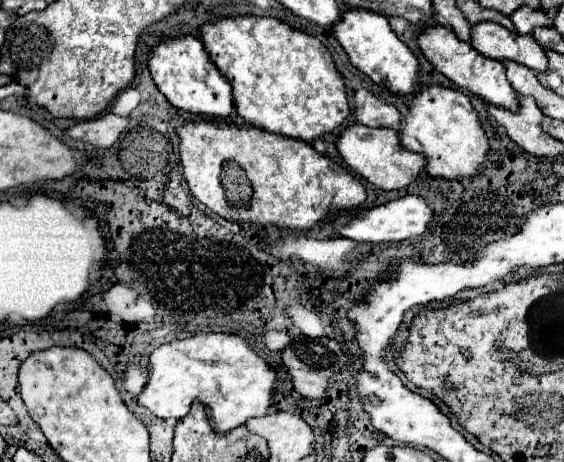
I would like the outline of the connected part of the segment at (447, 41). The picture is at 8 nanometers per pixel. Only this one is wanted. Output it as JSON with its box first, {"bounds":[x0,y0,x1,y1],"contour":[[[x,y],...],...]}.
{"bounds":[416,26,518,112],"contour":[[[428,26],[424,28],[418,38],[416,38],[422,54],[430,60],[430,64],[442,72],[444,76],[448,76],[456,86],[466,88],[468,92],[480,96],[484,102],[494,104],[498,108],[508,108],[512,112],[518,110],[516,104],[516,92],[512,90],[512,86],[508,84],[506,78],[506,68],[502,62],[492,60],[492,58],[484,58],[480,52],[476,52],[468,42],[462,42],[456,38],[456,34],[448,28],[448,26]]]}

